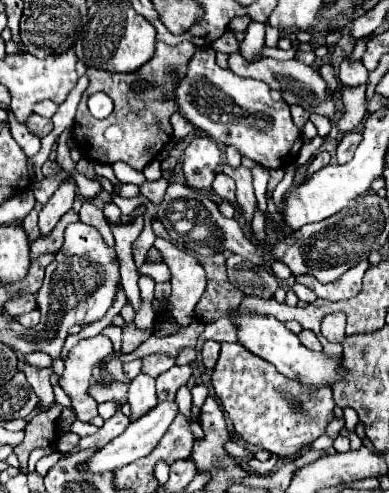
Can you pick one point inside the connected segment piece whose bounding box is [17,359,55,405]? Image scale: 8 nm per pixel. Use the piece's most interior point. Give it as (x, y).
(39, 378)

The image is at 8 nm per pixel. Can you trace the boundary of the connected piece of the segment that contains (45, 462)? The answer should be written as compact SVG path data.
M54 451L52 454L48 456L42 457L36 464L36 469L37 473L44 477L49 469L57 463L58 459L62 457L61 453L58 453L57 451Z

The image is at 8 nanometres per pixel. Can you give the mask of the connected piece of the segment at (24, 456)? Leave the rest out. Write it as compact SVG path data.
M55 405L51 411L35 415L33 421L25 427L25 439L23 439L23 443L17 445L17 447L13 447L15 455L19 457L23 473L27 473L27 459L29 459L29 453L33 449L51 447L55 443L59 413L61 413L61 407Z

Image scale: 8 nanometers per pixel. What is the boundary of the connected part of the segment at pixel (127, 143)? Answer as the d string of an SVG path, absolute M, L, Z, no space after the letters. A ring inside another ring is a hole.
M157 41L155 57L133 73L121 75L121 73L87 69L89 87L81 97L75 123L71 129L75 147L81 151L81 155L91 161L107 165L123 161L129 167L143 171L143 167L149 165L173 137L169 119L173 113L179 111L177 103L173 101L173 87L181 81L181 75L185 75L185 67L189 63L189 57L193 57L195 49L197 47L189 41L179 43L177 47L169 47ZM97 91L107 93L115 103L115 109L107 119L95 119L87 109L87 99Z

